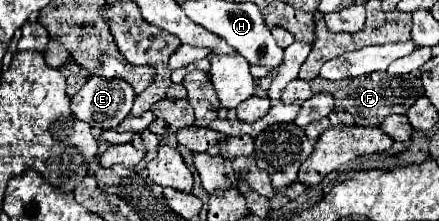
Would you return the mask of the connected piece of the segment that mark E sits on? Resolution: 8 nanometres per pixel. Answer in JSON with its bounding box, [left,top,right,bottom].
[70,77,134,129]

